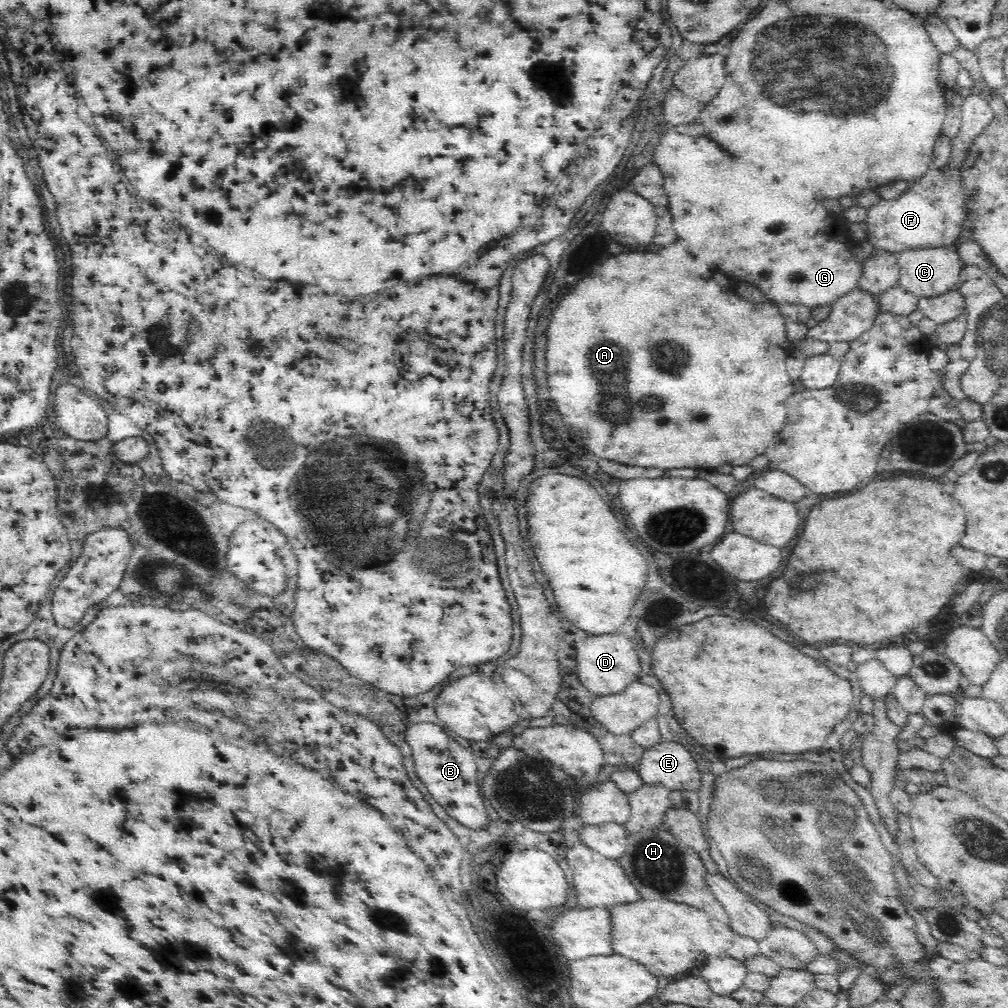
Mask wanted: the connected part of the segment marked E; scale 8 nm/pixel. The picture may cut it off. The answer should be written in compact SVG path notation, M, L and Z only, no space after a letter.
M661 741L646 749L636 771L646 785L661 784L671 791L700 788L698 765L680 743Z

